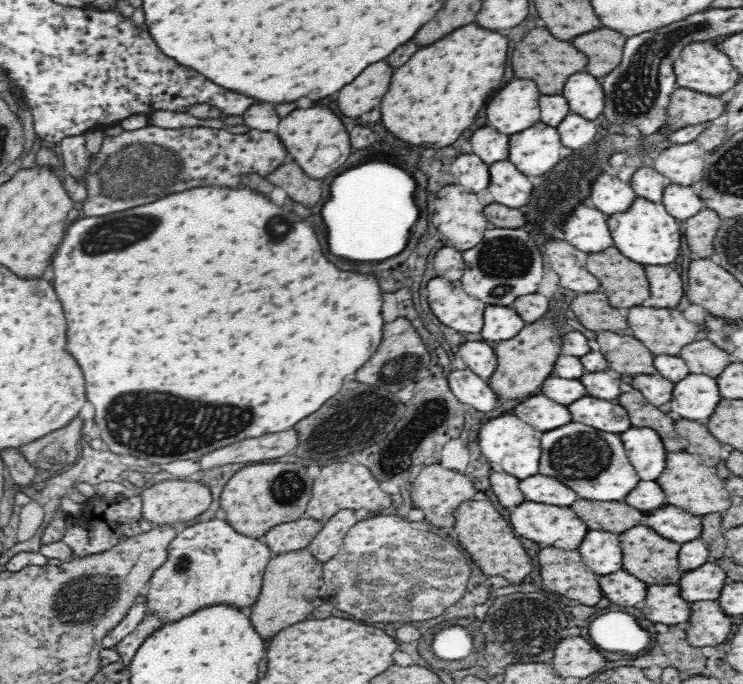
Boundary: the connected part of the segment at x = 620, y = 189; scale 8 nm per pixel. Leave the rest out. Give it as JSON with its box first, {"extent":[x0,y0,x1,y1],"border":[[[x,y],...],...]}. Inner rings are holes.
{"extent":[588,169,637,217],"border":[[[605,169],[590,182],[588,203],[610,217],[627,212],[637,197],[628,181],[620,180],[609,169]]]}

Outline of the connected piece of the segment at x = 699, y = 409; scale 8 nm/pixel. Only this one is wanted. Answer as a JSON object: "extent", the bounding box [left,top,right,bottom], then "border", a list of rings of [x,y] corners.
{"extent":[671,374,721,425],"border":[[[688,374],[674,384],[671,412],[706,425],[721,399],[718,388],[715,378],[706,374]]]}

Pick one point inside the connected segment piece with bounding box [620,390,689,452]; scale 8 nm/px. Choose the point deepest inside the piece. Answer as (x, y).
(643, 414)

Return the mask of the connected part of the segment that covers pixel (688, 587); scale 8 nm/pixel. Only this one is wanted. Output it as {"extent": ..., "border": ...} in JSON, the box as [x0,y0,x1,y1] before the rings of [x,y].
{"extent":[680,559,726,604],"border":[[[710,559],[710,562],[700,565],[700,568],[682,574],[680,596],[690,604],[698,600],[717,600],[726,577],[724,569]]]}

